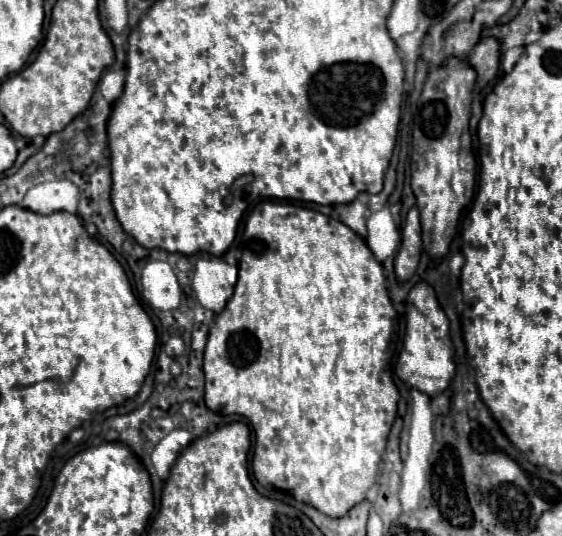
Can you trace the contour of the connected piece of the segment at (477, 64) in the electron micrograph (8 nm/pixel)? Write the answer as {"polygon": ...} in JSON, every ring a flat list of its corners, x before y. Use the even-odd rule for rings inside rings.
{"polygon":[[492,37,480,39,478,45,470,53,470,65,474,65,474,69,478,73,474,93,480,93,482,87,486,87,488,81,492,81,496,77,498,67,500,67,498,61,500,61,500,43]]}

